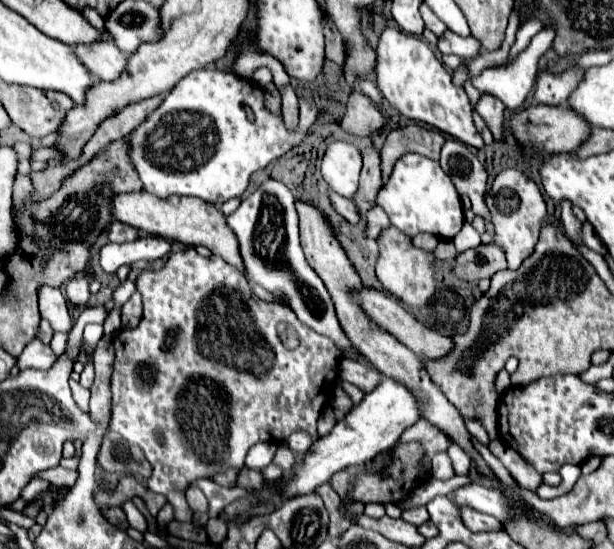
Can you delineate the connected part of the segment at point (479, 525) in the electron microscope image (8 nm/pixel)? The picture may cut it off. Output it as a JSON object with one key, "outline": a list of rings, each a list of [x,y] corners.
{"outline":[[[459,508],[459,510],[465,520],[465,526],[471,528],[471,532],[497,532],[497,530],[501,530],[501,522],[489,514],[481,514],[471,508]]]}

